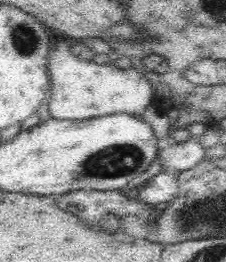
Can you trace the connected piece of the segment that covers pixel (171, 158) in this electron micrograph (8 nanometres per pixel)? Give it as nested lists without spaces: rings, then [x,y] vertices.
[[[196,137],[185,142],[175,142],[162,150],[157,149],[157,158],[163,166],[163,171],[180,173],[196,167],[204,158],[205,148]]]

